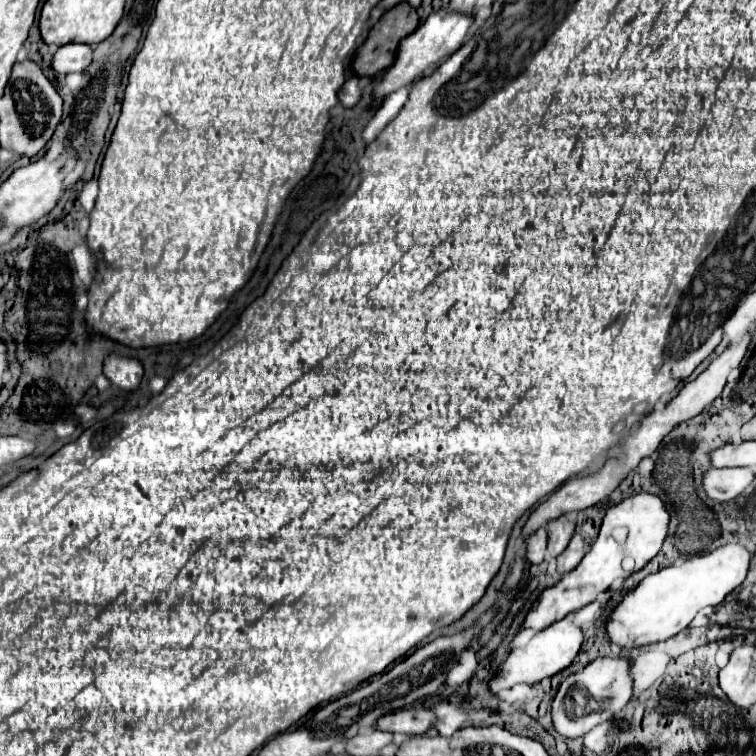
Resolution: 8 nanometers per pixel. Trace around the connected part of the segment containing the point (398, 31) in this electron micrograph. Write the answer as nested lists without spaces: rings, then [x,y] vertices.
[[[406,2],[388,10],[370,30],[362,46],[358,46],[352,60],[352,72],[356,76],[374,76],[386,70],[396,56],[396,48],[402,38],[418,28],[418,14]]]

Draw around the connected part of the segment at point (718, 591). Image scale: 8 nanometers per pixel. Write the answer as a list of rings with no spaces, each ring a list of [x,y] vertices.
[[[726,544],[704,556],[690,556],[680,564],[646,576],[606,620],[606,640],[620,648],[638,648],[664,642],[684,630],[706,606],[718,606],[726,594],[740,586],[750,568],[750,554],[738,544]]]

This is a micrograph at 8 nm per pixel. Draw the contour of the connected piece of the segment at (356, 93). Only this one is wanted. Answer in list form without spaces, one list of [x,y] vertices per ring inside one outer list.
[[[350,76],[346,80],[346,84],[342,84],[342,88],[338,90],[338,102],[344,108],[352,108],[356,102],[360,100],[360,88],[358,88],[358,78]]]

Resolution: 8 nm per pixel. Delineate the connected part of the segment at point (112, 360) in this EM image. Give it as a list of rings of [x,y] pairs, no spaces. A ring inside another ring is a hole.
[[[110,354],[104,360],[104,374],[114,386],[128,390],[128,392],[134,392],[134,390],[140,388],[144,370],[142,370],[142,364],[136,358]]]

